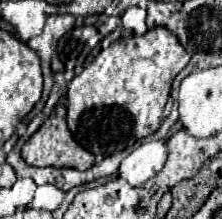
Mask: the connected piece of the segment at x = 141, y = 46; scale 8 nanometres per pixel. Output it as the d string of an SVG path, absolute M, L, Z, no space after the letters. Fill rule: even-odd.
M167 28L121 38L101 50L89 66L67 84L67 124L73 138L91 154L109 156L151 136L163 120L171 82L191 56Z

